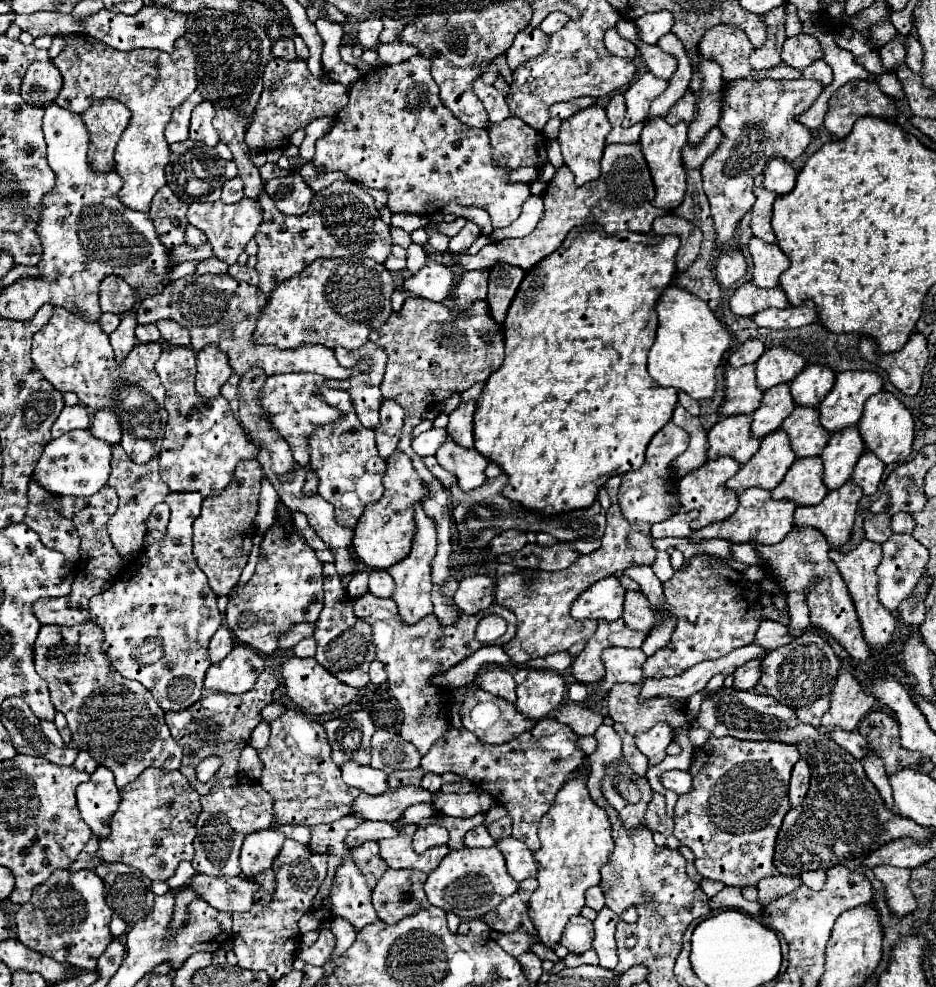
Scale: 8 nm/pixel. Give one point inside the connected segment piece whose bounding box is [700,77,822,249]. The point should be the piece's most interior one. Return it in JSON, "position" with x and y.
{"position":[766,125]}

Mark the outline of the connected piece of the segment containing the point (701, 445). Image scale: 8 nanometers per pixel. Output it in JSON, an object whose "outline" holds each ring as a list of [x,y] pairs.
{"outline":[[[676,405],[674,415],[672,415],[672,423],[682,427],[684,431],[688,431],[688,435],[690,435],[688,449],[680,457],[676,457],[676,461],[674,461],[674,475],[680,479],[686,473],[690,473],[706,463],[708,443],[706,443],[706,431],[704,431],[700,419],[690,415],[682,405]]]}

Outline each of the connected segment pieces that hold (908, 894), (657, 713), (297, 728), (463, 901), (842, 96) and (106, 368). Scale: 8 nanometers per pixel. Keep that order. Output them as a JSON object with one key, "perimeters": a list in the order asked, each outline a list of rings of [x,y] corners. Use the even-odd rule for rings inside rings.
{"perimeters":[[[[880,865],[874,869],[874,875],[884,883],[886,887],[886,899],[896,915],[906,915],[916,909],[914,895],[908,887],[910,881],[910,869],[894,869],[892,865]]],[[[620,683],[610,689],[608,695],[608,715],[624,725],[630,735],[648,731],[658,721],[666,721],[670,727],[676,727],[676,709],[672,705],[674,699],[652,699],[646,703],[638,703],[640,685]]],[[[288,709],[282,717],[270,723],[270,729],[270,745],[268,749],[258,753],[264,763],[264,771],[258,783],[274,799],[276,823],[318,825],[334,823],[350,815],[352,803],[362,791],[346,787],[346,783],[342,781],[340,767],[336,767],[330,757],[330,745],[326,741],[324,727],[318,721],[310,719],[310,715]]],[[[464,847],[460,851],[450,851],[424,883],[428,901],[434,907],[440,907],[448,913],[456,913],[460,919],[484,917],[516,889],[518,883],[508,875],[506,861],[498,847],[488,847],[488,849]]],[[[850,81],[840,87],[828,105],[828,113],[824,119],[826,129],[842,139],[852,131],[852,125],[858,117],[892,117],[896,115],[894,101],[878,89],[876,81]]],[[[54,307],[50,321],[34,335],[32,361],[58,391],[74,391],[82,405],[100,411],[110,409],[120,421],[120,445],[134,463],[146,463],[162,451],[166,427],[164,385],[154,369],[162,347],[158,343],[138,343],[124,361],[116,361],[108,335],[100,323],[90,323],[68,309]]]]}

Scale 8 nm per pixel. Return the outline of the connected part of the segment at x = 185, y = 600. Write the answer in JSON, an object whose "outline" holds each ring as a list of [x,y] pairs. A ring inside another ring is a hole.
{"outline":[[[170,493],[170,495],[166,497],[166,503],[168,503],[168,507],[170,507],[172,513],[170,513],[170,523],[168,523],[166,539],[144,549],[144,553],[140,555],[142,559],[138,557],[136,563],[124,573],[128,579],[124,579],[124,577],[118,579],[110,589],[106,589],[104,593],[92,597],[92,601],[90,601],[90,615],[92,615],[92,619],[102,627],[102,631],[104,631],[104,647],[102,647],[102,649],[104,649],[104,653],[108,655],[112,667],[114,667],[118,673],[122,673],[124,677],[140,681],[140,683],[154,695],[154,699],[158,701],[158,705],[160,705],[164,711],[182,711],[182,709],[190,707],[192,703],[196,703],[196,701],[200,699],[204,673],[206,673],[206,669],[210,667],[210,659],[208,659],[208,641],[210,641],[210,637],[218,631],[218,627],[222,625],[222,619],[224,619],[222,613],[220,613],[218,607],[216,607],[216,593],[210,589],[210,585],[208,585],[208,581],[206,581],[206,575],[198,569],[196,557],[194,557],[194,553],[192,553],[192,523],[194,523],[194,519],[200,515],[200,505],[202,505],[202,501],[204,501],[204,497],[198,495],[198,493]]]}

